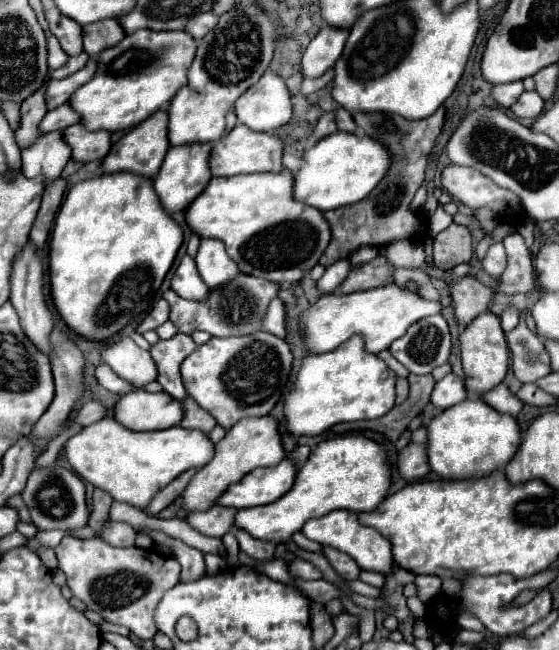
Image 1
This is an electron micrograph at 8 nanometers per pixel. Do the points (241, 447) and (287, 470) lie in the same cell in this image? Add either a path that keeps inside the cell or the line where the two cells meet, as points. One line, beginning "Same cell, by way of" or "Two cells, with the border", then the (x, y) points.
Two cells, with the border (215, 505), (215, 499), (218, 499), (219, 495), (222, 495), (230, 484), (239, 482), (252, 470), (277, 466), (287, 457)

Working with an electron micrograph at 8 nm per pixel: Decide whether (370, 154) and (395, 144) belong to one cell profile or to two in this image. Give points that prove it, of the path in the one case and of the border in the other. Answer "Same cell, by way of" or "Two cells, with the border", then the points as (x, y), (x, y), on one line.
Two cells, with the border (387, 169), (391, 164), (391, 154), (387, 153), (383, 146), (379, 145), (378, 141), (367, 137), (367, 135)

